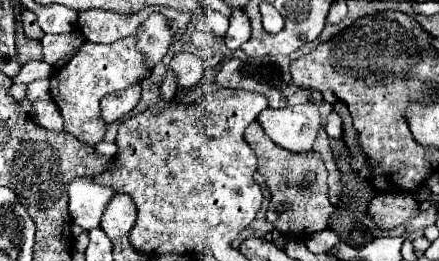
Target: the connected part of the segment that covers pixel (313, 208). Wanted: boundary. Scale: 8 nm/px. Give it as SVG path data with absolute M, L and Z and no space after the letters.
M257 121L245 129L245 143L255 151L257 171L263 175L271 191L267 221L289 239L305 239L315 231L327 229L329 215L335 211L335 207L327 195L327 169L321 155L315 151L289 153L287 149L273 145Z

